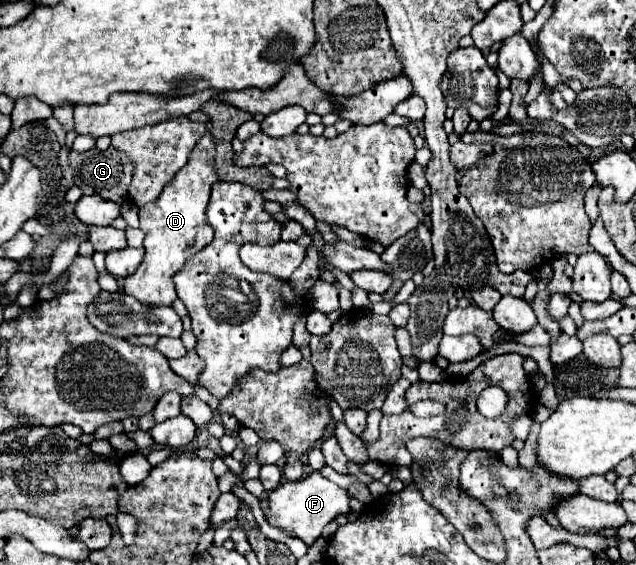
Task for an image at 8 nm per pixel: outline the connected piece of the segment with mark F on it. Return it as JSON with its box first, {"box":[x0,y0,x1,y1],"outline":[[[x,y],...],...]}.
{"box":[264,471,350,545],"outline":[[[318,471],[310,473],[302,481],[282,483],[270,493],[272,495],[268,495],[268,509],[264,511],[266,521],[276,529],[290,531],[292,537],[302,539],[306,545],[312,545],[320,537],[320,531],[326,527],[326,523],[330,523],[336,515],[350,511],[350,497],[346,489],[328,481]]]}

